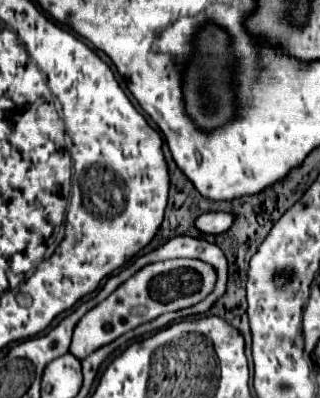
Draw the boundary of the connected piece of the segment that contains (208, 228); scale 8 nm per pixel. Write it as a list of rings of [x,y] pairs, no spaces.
[[[213,211],[205,213],[195,221],[195,227],[203,233],[225,233],[235,223],[235,215],[227,211]]]

